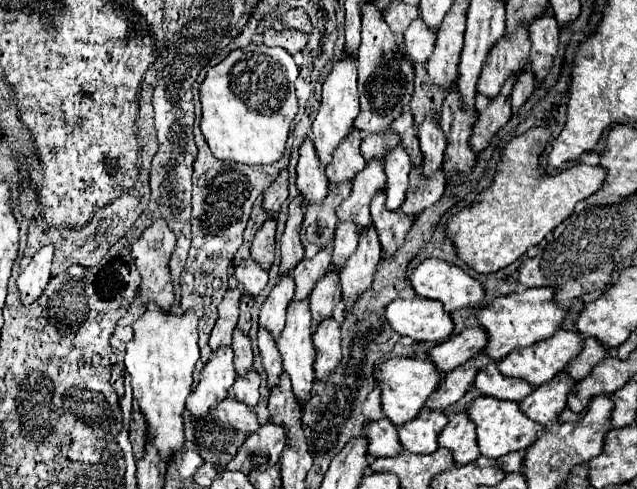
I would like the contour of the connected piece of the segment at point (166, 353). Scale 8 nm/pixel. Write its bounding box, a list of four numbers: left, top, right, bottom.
[125,301,199,461]

